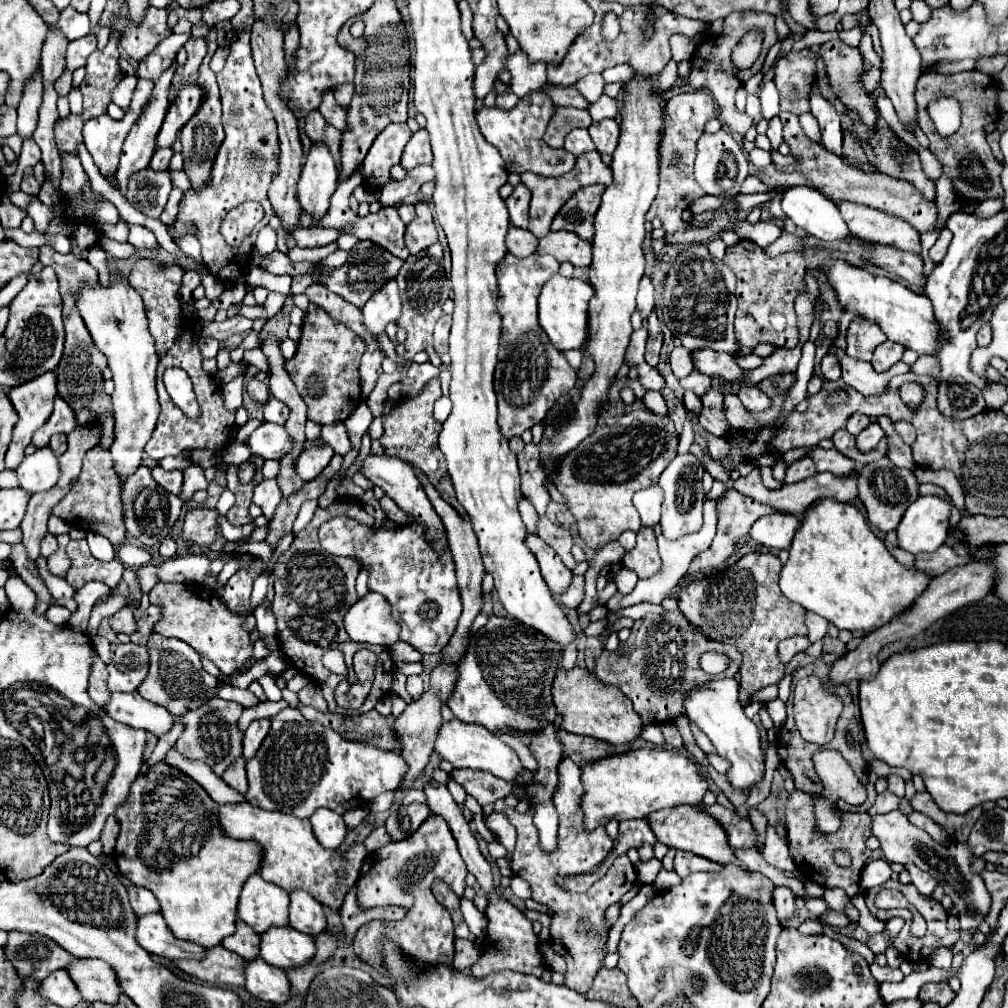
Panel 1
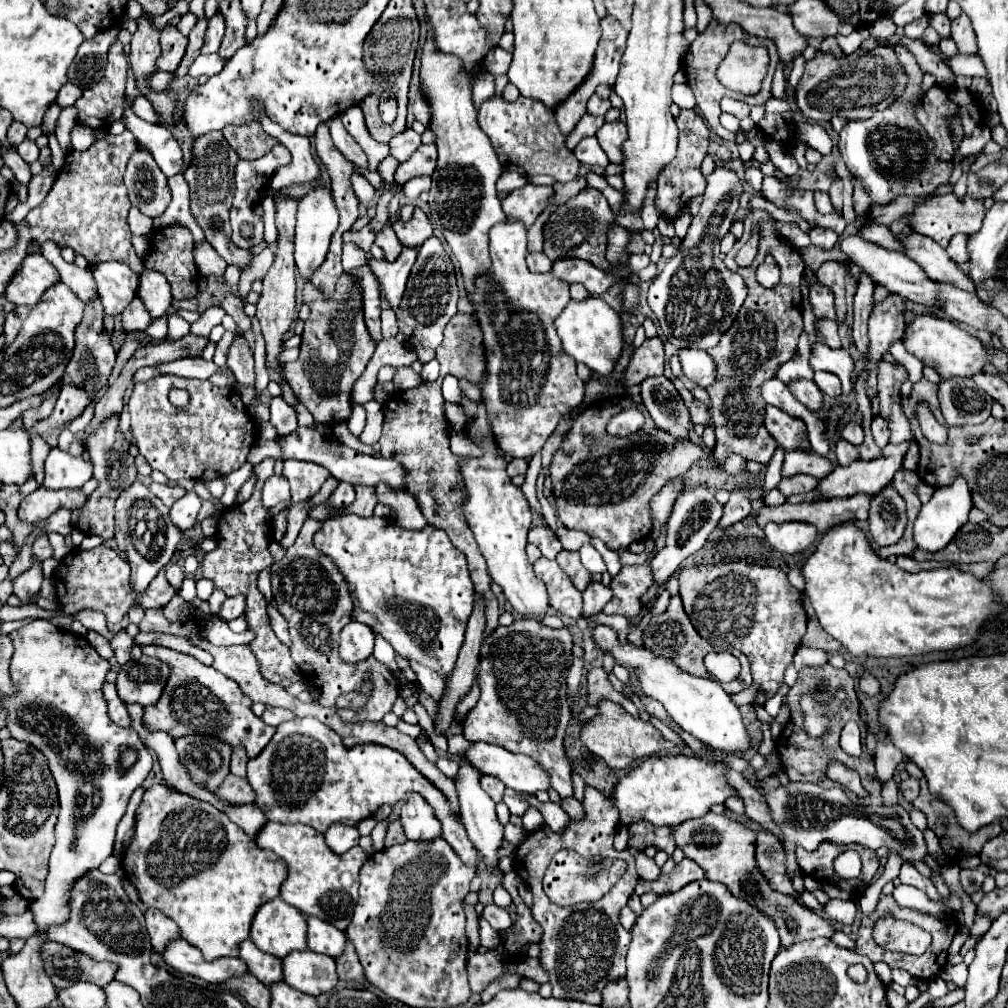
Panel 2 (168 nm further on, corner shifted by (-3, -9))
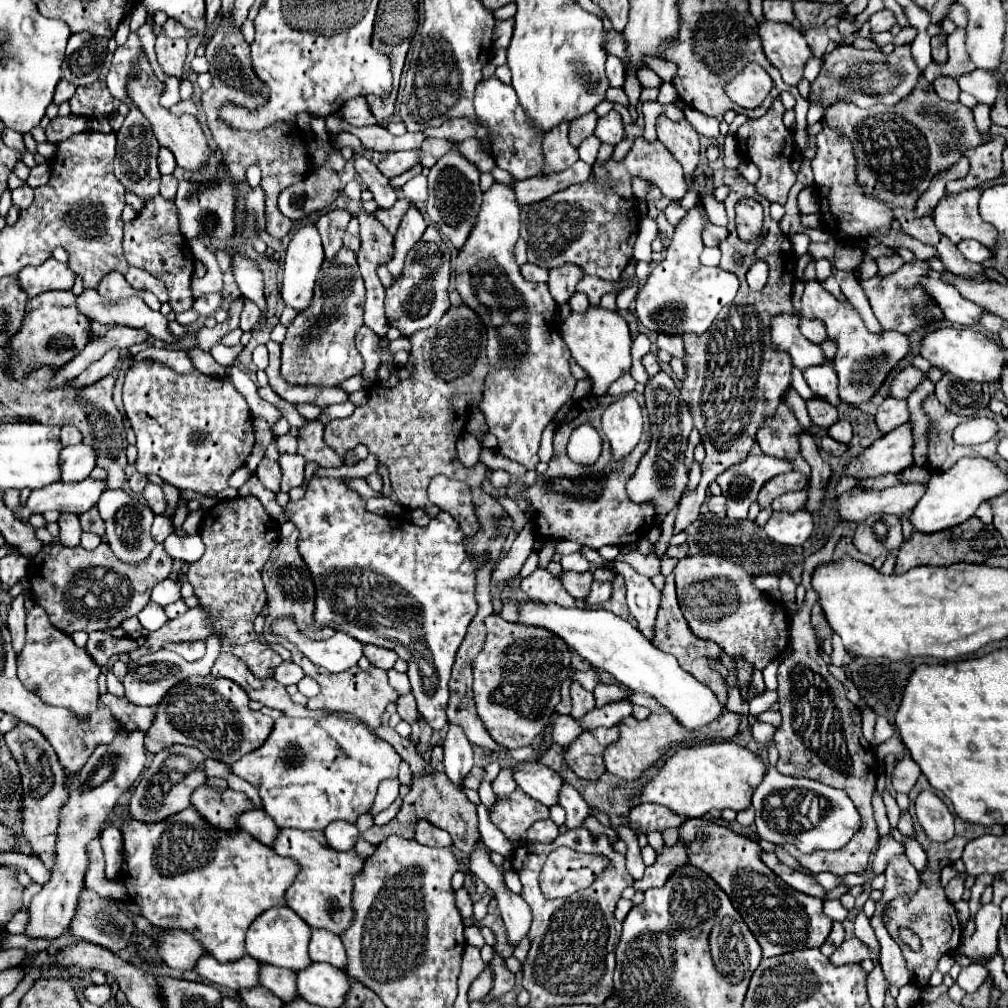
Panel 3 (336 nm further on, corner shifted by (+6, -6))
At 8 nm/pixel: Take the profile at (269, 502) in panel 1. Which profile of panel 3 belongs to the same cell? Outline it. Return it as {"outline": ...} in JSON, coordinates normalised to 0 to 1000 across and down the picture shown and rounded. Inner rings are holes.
{"outline":[[[261,455],[255,463],[255,473],[257,477],[271,489],[277,489],[277,481],[279,481],[279,465],[275,457],[267,457]]]}

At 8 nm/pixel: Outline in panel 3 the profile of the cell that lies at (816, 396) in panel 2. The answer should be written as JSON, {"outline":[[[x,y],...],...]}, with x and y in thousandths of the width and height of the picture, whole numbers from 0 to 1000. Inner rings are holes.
{"outline":[[[803,396],[801,398],[801,408],[803,408],[805,418],[813,424],[824,424],[832,416],[830,406],[816,396]]]}

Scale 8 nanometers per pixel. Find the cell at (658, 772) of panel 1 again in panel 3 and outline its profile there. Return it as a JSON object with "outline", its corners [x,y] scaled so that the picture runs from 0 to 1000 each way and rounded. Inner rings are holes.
{"outline":[[[697,737],[689,741],[676,741],[668,747],[652,769],[626,791],[626,803],[638,797],[652,797],[680,811],[697,811],[703,803],[729,803],[737,805],[745,799],[745,789],[759,771],[755,751],[731,737]]]}

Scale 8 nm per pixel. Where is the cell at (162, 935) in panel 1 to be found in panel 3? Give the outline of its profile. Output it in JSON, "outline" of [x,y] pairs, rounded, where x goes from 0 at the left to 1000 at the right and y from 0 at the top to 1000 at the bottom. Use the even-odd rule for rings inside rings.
{"outline":[[[199,947],[199,951],[195,951],[193,955],[195,967],[199,967],[211,977],[217,977],[229,983],[255,977],[257,975],[255,963],[257,963],[257,955],[247,947],[241,947],[239,951],[229,955],[215,955],[209,947]]]}

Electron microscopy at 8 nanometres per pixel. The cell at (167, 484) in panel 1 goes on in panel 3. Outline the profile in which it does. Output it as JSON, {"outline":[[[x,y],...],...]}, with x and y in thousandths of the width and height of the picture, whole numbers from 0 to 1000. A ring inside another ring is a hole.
{"outline":[[[146,479],[146,483],[142,485],[142,493],[146,497],[146,501],[158,511],[166,505],[166,497],[164,497],[164,491],[162,491],[162,485],[154,479]]]}

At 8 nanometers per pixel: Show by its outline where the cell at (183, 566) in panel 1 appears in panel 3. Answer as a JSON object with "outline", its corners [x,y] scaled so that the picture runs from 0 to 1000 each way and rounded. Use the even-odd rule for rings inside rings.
{"outline":[[[49,539],[49,541],[43,541],[43,545],[29,557],[27,570],[31,574],[31,588],[33,588],[35,598],[43,600],[43,604],[47,606],[53,620],[57,620],[64,628],[72,628],[76,624],[90,628],[90,626],[112,624],[112,622],[120,620],[122,614],[132,612],[140,604],[144,604],[144,600],[150,596],[152,582],[170,570],[170,563],[172,563],[172,555],[166,551],[162,539],[158,539],[152,545],[148,555],[144,555],[144,559],[140,559],[140,563],[124,563],[124,559],[120,559],[112,551],[112,547],[108,547],[106,539],[100,539],[92,547],[86,547],[82,543],[68,545],[68,543],[63,543],[61,539]]]}

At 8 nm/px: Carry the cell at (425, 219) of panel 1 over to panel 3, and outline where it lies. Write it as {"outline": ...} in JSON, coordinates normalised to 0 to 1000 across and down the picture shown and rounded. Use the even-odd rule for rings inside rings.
{"outline":[[[396,197],[390,205],[386,205],[386,207],[376,207],[376,209],[372,211],[372,215],[378,219],[378,223],[380,223],[388,233],[392,233],[398,217],[400,217],[400,213],[406,209],[406,205],[408,205],[408,201],[406,201],[404,197]]]}

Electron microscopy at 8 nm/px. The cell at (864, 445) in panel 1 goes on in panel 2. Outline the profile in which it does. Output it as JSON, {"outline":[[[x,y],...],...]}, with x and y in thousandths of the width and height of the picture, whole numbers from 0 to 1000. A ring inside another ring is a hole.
{"outline":[[[869,413],[865,417],[865,433],[869,437],[869,440],[873,444],[877,444],[881,440],[881,435],[883,435],[883,429],[881,429],[881,423],[879,423],[879,417],[875,413]]]}

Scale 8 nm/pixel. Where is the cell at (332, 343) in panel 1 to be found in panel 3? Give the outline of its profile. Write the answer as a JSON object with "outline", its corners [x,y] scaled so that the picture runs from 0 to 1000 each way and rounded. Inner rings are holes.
{"outline":[[[338,247],[330,257],[320,259],[314,273],[313,289],[309,303],[293,314],[285,324],[285,334],[279,340],[279,374],[287,382],[314,382],[314,384],[336,384],[346,374],[360,368],[360,356],[352,344],[352,330],[360,322],[360,301],[362,301],[362,283],[356,271],[354,255],[346,247]]]}

